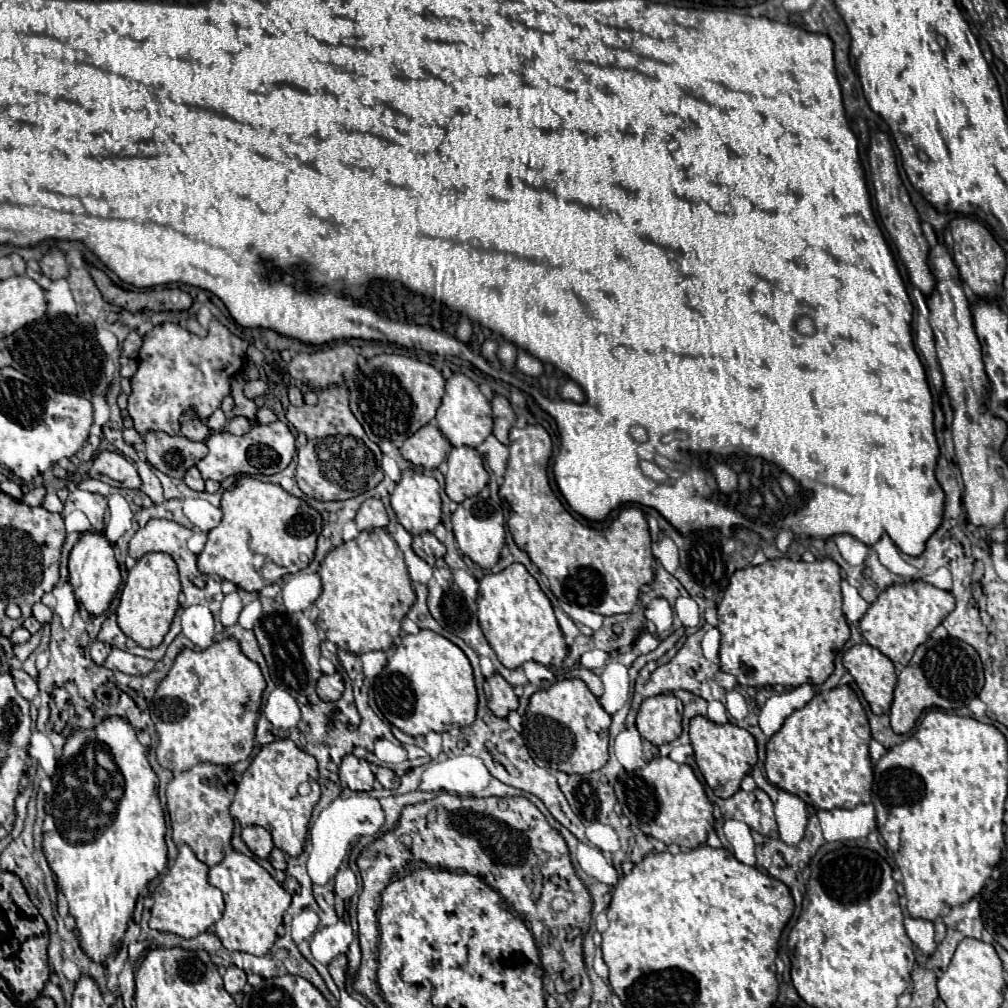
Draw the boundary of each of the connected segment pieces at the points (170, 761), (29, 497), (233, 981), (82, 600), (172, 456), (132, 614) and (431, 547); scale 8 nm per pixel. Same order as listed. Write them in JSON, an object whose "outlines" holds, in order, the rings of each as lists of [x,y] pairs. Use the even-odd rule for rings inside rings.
{"outlines":[[[[222,639],[216,641],[212,647],[204,651],[184,649],[170,673],[158,685],[152,701],[150,701],[150,715],[158,735],[158,763],[172,773],[182,773],[192,769],[198,763],[214,763],[214,765],[234,765],[250,757],[254,747],[254,731],[256,731],[256,717],[260,709],[262,691],[266,681],[260,673],[260,667],[250,661],[242,651],[236,639]]],[[[38,487],[38,489],[32,489],[30,493],[26,493],[24,495],[24,503],[26,505],[30,505],[30,507],[36,507],[36,505],[42,505],[42,499],[44,499],[44,493],[46,493],[46,489],[44,487]]],[[[228,967],[226,971],[224,971],[224,989],[230,993],[230,995],[236,995],[236,993],[240,993],[242,989],[244,989],[244,985],[246,985],[246,973],[242,971],[242,969],[238,969],[238,967]]],[[[86,533],[78,539],[78,543],[74,545],[72,553],[70,553],[70,561],[68,561],[68,569],[70,569],[70,585],[74,587],[76,599],[80,603],[80,607],[84,607],[90,615],[102,615],[112,599],[116,597],[118,585],[120,585],[120,571],[118,571],[118,561],[114,557],[114,549],[110,545],[110,541],[100,535],[100,533]]],[[[146,433],[144,447],[150,465],[176,479],[182,479],[190,467],[196,467],[198,461],[206,457],[206,445],[188,441],[182,435],[170,437],[166,433]]],[[[146,553],[128,573],[128,579],[124,583],[120,605],[116,611],[120,629],[144,649],[158,647],[164,635],[168,633],[174,613],[180,605],[178,597],[180,597],[180,579],[172,557],[168,553]]],[[[432,533],[416,535],[414,543],[412,543],[412,549],[420,559],[424,559],[432,567],[436,565],[438,559],[442,559],[446,555],[446,547]]]]}

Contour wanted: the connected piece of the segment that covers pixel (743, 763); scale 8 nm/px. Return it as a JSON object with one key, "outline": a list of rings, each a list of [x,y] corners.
{"outline":[[[694,717],[690,721],[690,741],[694,747],[696,763],[716,797],[732,797],[740,789],[740,781],[756,765],[756,741],[746,729],[738,725],[716,725],[710,723],[706,717]]]}

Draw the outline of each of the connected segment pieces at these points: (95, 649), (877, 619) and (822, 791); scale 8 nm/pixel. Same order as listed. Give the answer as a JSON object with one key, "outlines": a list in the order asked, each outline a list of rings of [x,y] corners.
{"outlines":[[[[92,641],[92,645],[90,645],[90,655],[92,655],[92,661],[94,661],[94,663],[102,665],[102,663],[106,661],[106,657],[110,655],[110,647],[104,645],[104,643],[100,643],[100,641]]],[[[922,581],[892,585],[886,591],[882,591],[880,597],[870,605],[868,613],[860,621],[860,633],[872,647],[884,653],[892,663],[900,663],[902,667],[906,667],[916,647],[930,637],[930,633],[948,617],[952,609],[954,597],[948,591],[936,589]]],[[[834,687],[830,691],[820,691],[806,707],[796,709],[782,725],[778,733],[772,735],[772,739],[766,745],[766,775],[768,781],[788,791],[796,797],[800,797],[808,807],[812,809],[854,809],[858,805],[870,803],[870,789],[872,789],[872,759],[868,755],[868,743],[870,743],[870,727],[868,717],[856,697],[856,693],[850,687]]]]}

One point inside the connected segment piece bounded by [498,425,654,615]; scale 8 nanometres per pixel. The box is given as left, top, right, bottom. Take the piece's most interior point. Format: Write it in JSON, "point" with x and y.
{"point":[602,570]}

